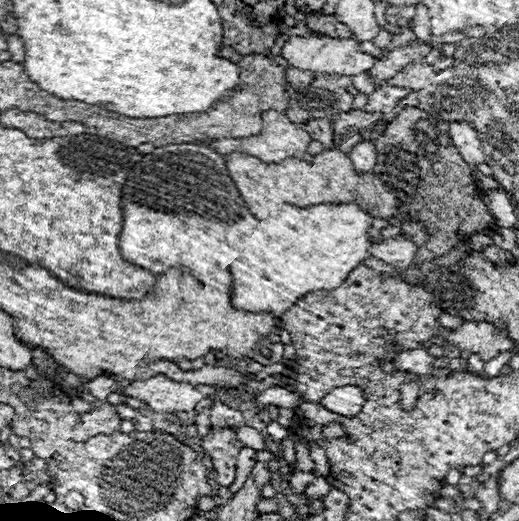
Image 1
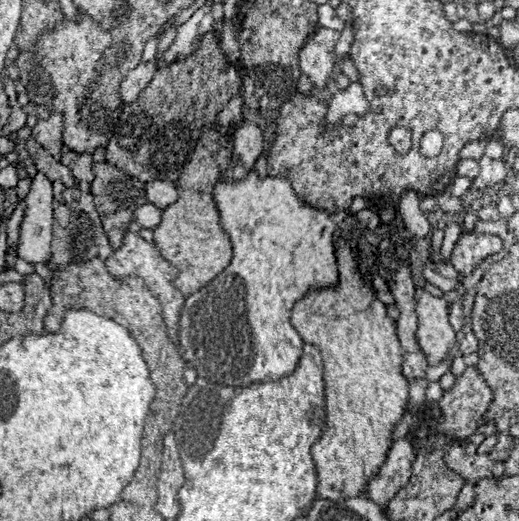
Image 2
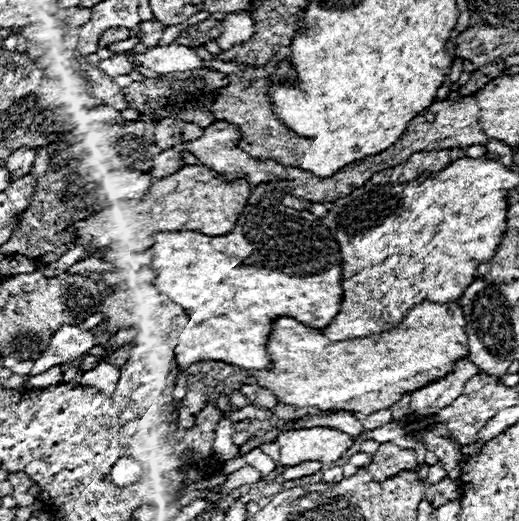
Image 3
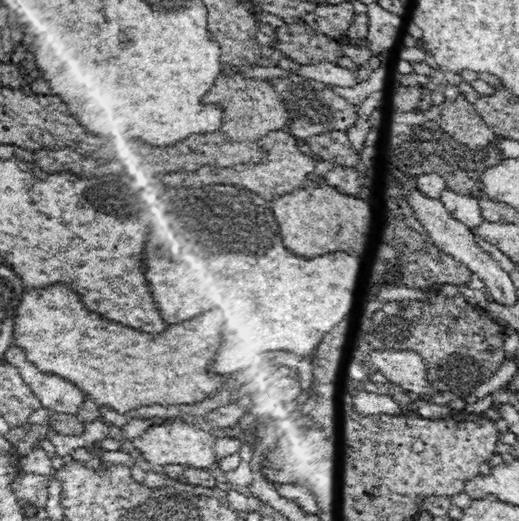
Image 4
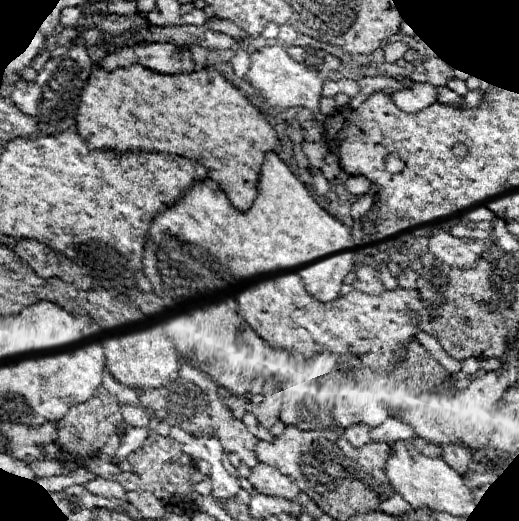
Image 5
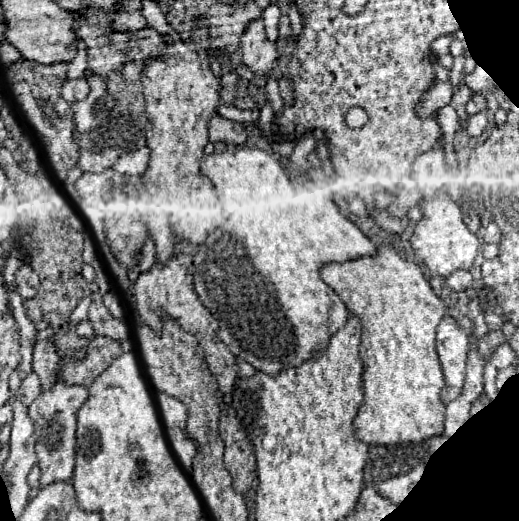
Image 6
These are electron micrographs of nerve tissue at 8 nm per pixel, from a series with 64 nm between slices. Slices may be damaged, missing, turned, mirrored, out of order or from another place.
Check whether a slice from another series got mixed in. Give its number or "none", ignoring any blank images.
none

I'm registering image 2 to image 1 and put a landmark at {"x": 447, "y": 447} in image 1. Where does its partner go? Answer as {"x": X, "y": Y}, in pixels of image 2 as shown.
{"x": 433, "y": 37}

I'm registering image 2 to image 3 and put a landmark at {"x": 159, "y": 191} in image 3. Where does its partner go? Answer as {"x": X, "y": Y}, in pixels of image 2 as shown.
{"x": 175, "y": 211}

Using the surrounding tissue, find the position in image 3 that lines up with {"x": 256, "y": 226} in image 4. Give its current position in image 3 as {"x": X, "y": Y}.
{"x": 257, "y": 218}

